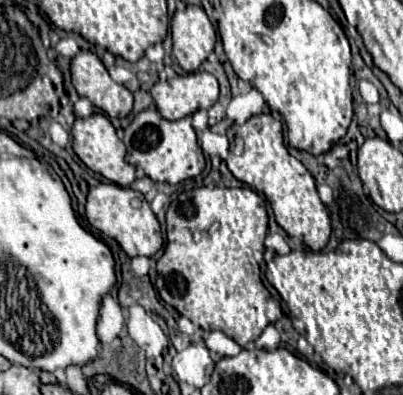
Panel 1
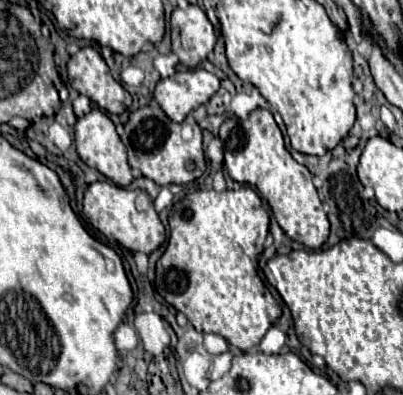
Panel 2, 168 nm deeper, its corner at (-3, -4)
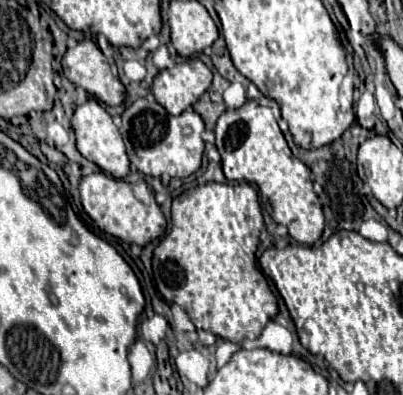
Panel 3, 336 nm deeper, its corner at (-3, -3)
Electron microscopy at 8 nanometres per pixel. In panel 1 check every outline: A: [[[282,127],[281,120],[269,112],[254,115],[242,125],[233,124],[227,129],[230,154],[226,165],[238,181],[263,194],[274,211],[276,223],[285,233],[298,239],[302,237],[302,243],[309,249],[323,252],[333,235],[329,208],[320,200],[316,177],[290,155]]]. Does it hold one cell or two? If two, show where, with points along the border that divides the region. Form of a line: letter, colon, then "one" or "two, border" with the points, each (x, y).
A: one

